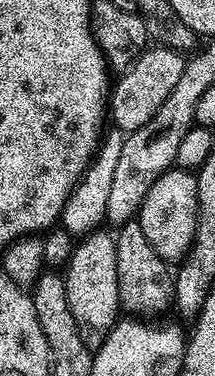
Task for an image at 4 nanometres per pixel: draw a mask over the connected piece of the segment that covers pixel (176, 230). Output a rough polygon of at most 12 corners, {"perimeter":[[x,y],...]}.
{"perimeter":[[166,170],[137,221],[153,252],[182,262],[195,242],[198,177]]}

